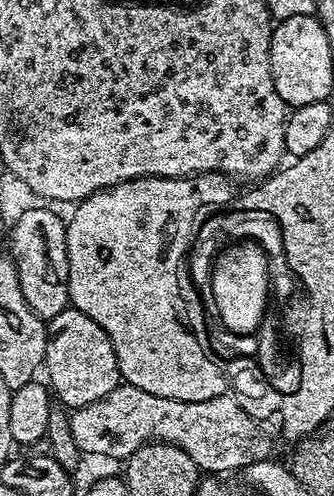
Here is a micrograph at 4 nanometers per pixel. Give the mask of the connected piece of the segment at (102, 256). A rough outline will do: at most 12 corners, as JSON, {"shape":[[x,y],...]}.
{"shape":[[223,174],[72,207],[72,309],[151,396],[226,393],[189,234]]}

